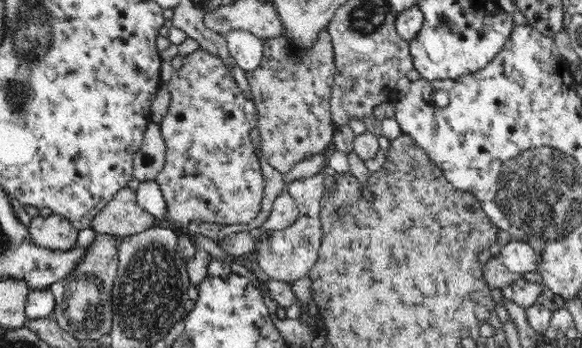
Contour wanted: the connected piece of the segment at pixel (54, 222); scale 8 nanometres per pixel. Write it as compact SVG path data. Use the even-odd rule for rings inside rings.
M38 215L27 228L32 242L42 248L68 251L77 246L78 231L61 215Z

